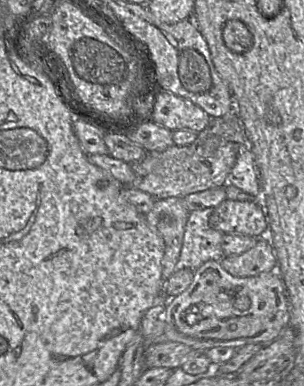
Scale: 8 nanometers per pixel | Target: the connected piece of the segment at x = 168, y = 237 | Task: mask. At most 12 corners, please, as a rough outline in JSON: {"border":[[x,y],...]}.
{"border":[[184,197],[145,214],[165,243],[162,278],[175,272],[190,211]]}

